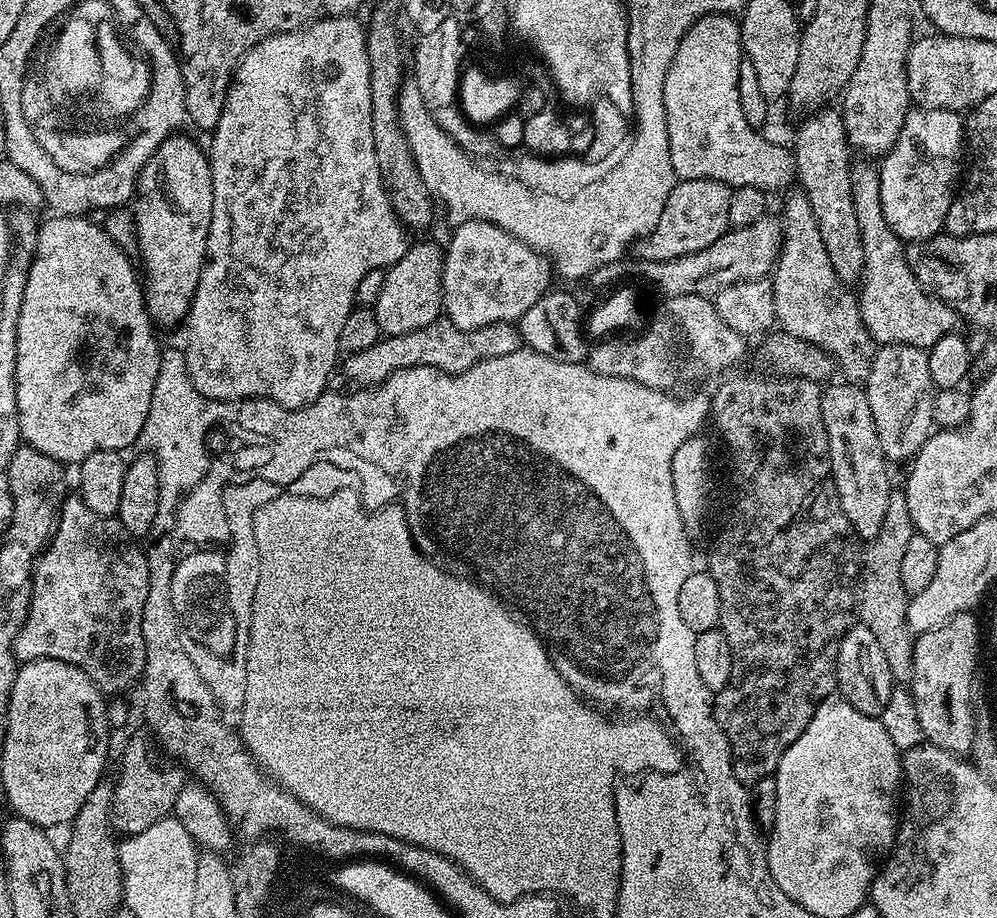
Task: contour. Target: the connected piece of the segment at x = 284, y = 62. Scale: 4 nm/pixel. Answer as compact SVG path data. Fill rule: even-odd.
M352 14L327 16L324 20L315 20L314 23L295 28L292 32L275 32L250 48L232 73L222 118L218 118L218 126L210 133L212 145L207 145L206 148L212 175L214 206L206 238L202 274L198 278L198 290L192 299L192 309L188 311L186 321L188 348L183 349L190 382L194 382L194 390L198 390L198 394L208 400L240 402L245 398L259 398L271 400L273 404L289 410L299 410L313 404L318 397L324 395L329 387L328 379L332 376L332 367L335 364L337 367L338 357L341 355L338 334L342 334L346 314L350 314L356 304L358 282L362 282L362 278L366 278L370 270L391 268L410 247L410 240L404 237L406 229L394 214L390 198L378 174L370 114L372 99L368 42L365 25L359 24L356 18Z

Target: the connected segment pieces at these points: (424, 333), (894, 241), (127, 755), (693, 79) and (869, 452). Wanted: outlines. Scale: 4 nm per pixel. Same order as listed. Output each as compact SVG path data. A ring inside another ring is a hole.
M441 318L410 334L384 336L374 346L370 346L370 350L345 355L342 368L344 364L344 376L356 383L353 385L375 386L390 378L392 372L410 366L434 366L438 372L465 372L470 370L470 366L490 358L515 356L521 348L520 330L515 323L494 322L478 330L462 330L452 320Z
M853 159L850 194L854 198L858 228L862 230L864 275L858 281L860 313L873 340L877 345L905 344L927 350L934 346L934 342L938 342L938 338L953 335L957 331L958 314L949 304L929 296L918 278L914 278L914 270L910 270L908 265L905 241L890 228L883 214L880 169L871 159Z
M151 735L134 737L124 748L120 777L114 780L112 819L115 831L124 836L137 836L146 826L154 826L154 822L165 819L173 811L185 783L185 769L169 759Z
M732 14L701 16L680 39L664 87L672 168L680 180L717 180L733 190L754 186L766 194L773 194L779 188L791 189L796 180L795 155L789 149L787 152L780 144L771 144L763 136L765 133L753 128L750 122L746 122L746 114L742 114L742 102L738 98L738 70L743 56L740 22Z
M856 382L836 383L829 383L820 394L832 477L842 514L846 514L861 541L871 542L878 530L882 530L886 506L890 506L890 494L894 491L894 484L888 481L890 464L884 458L882 442L878 442L878 430L874 430L874 414L870 414L867 391Z

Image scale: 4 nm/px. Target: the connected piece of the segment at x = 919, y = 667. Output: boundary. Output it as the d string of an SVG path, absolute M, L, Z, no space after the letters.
M972 612L951 616L938 630L915 637L914 670L910 691L922 722L924 739L961 758L967 757L974 742L976 713L972 704L972 675L980 656L980 624Z

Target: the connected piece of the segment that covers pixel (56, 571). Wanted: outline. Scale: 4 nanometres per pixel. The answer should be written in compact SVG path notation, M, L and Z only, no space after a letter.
M79 494L69 495L60 509L60 526L56 535L36 562L28 620L14 642L17 661L61 660L73 664L75 668L81 668L104 694L124 694L120 692L135 684L137 687L146 662L142 610L146 606L151 570L149 557L144 556L145 549L136 544L139 543L115 516L94 514Z

